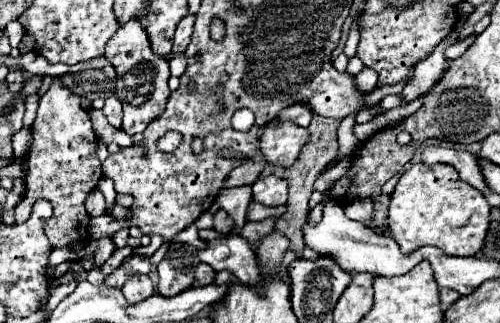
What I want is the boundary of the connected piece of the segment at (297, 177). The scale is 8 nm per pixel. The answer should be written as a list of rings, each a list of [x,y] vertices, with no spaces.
[[[314,115],[312,117],[312,123],[308,127],[310,131],[310,143],[304,145],[298,161],[290,167],[290,169],[276,169],[272,165],[266,165],[266,169],[262,171],[262,175],[274,175],[274,173],[282,173],[282,177],[289,183],[288,188],[288,201],[286,203],[286,213],[284,217],[279,217],[276,221],[275,228],[278,232],[284,233],[284,237],[288,237],[290,241],[290,251],[296,253],[296,259],[302,259],[302,251],[304,251],[304,241],[302,241],[302,225],[306,221],[306,215],[308,215],[308,199],[314,191],[314,179],[316,175],[324,169],[324,165],[328,165],[328,161],[332,161],[336,155],[338,155],[338,139],[336,139],[336,129],[340,125],[340,119],[324,119],[324,117],[318,117]]]

